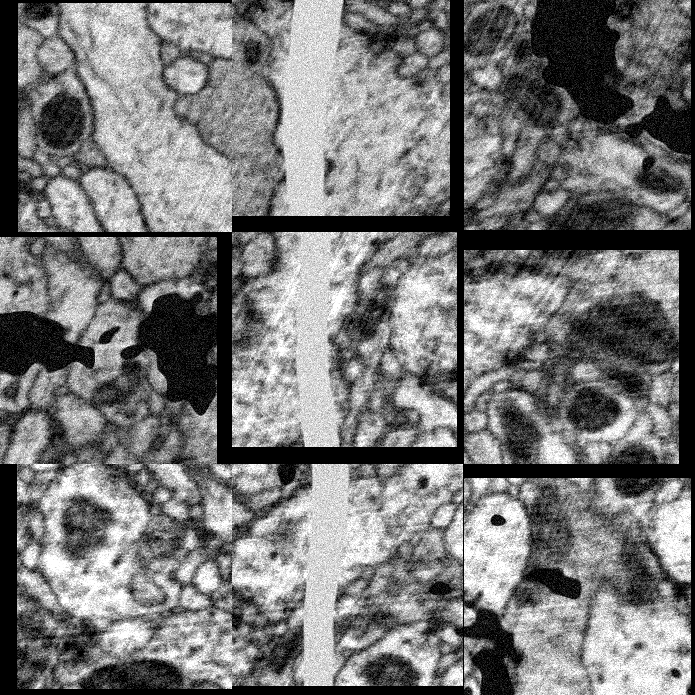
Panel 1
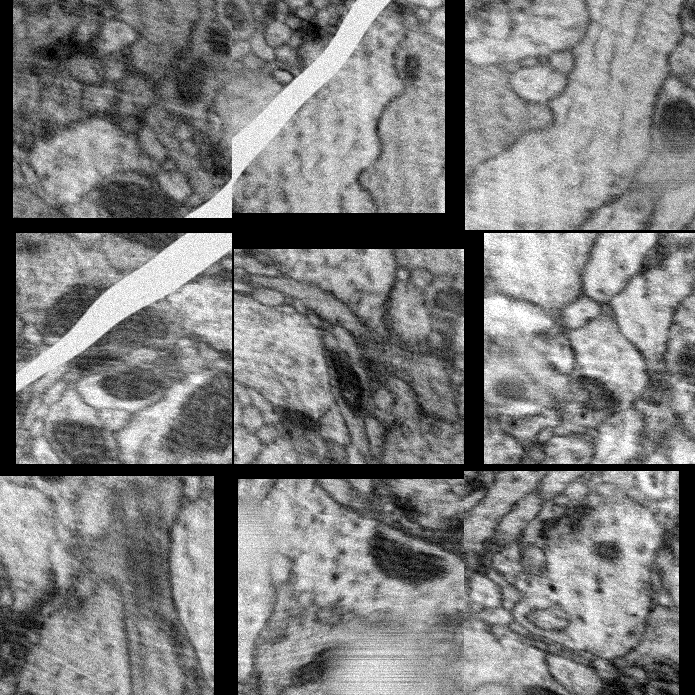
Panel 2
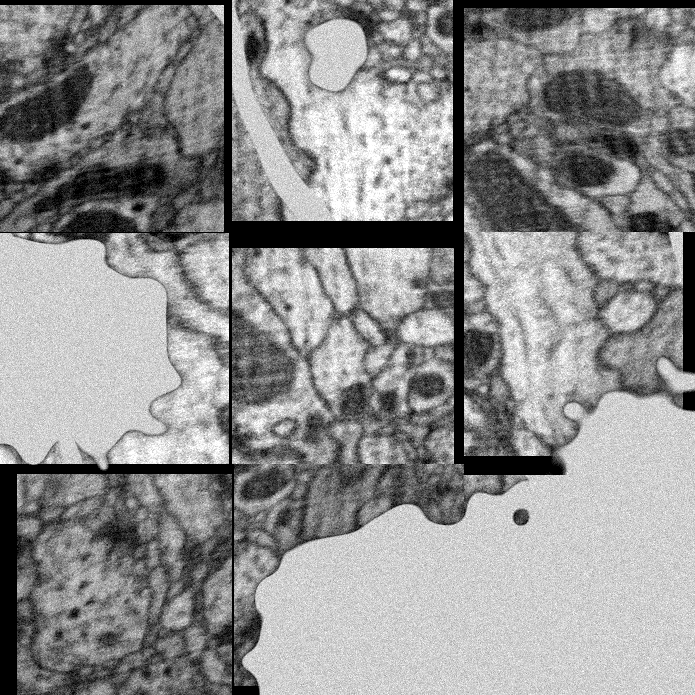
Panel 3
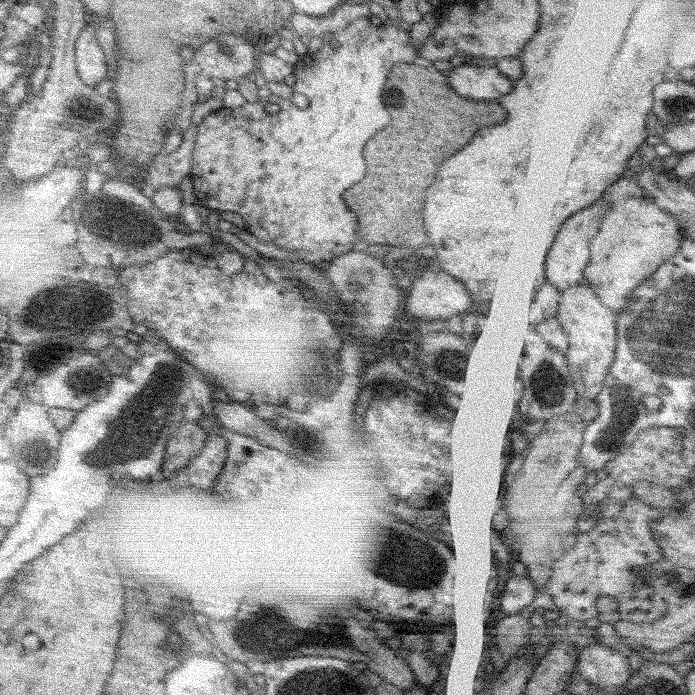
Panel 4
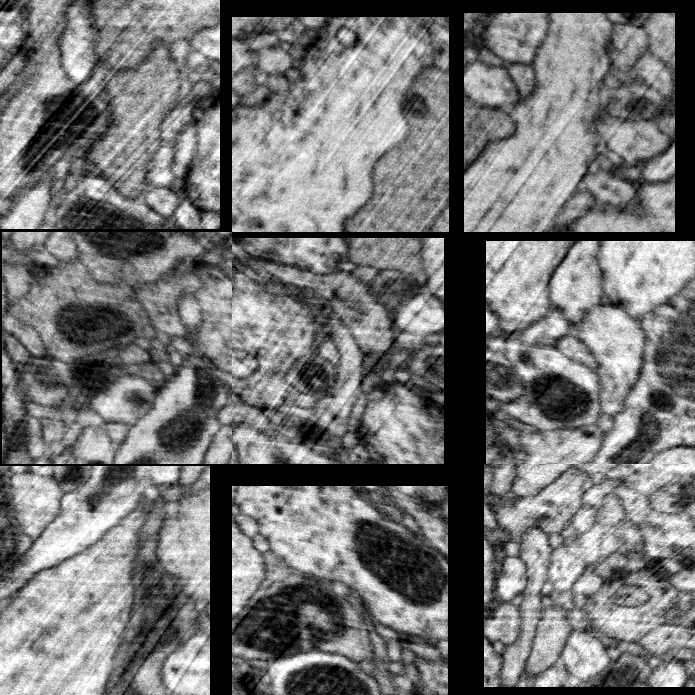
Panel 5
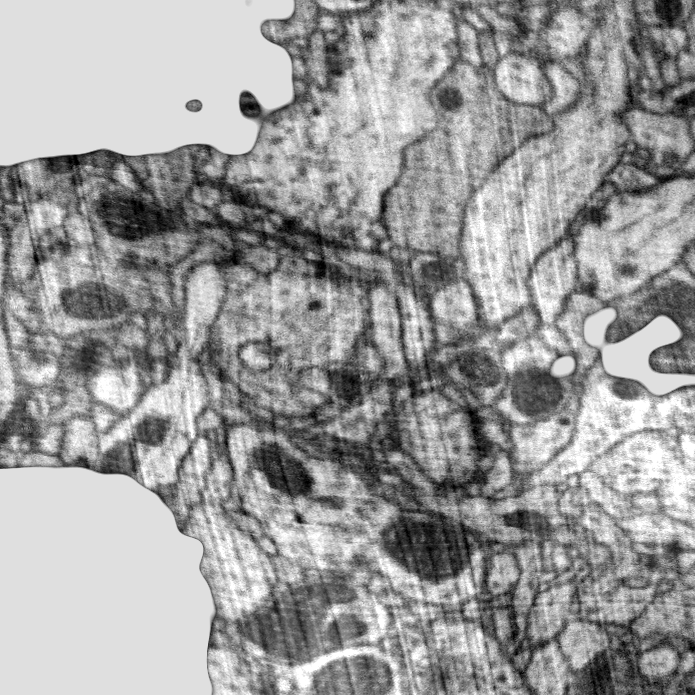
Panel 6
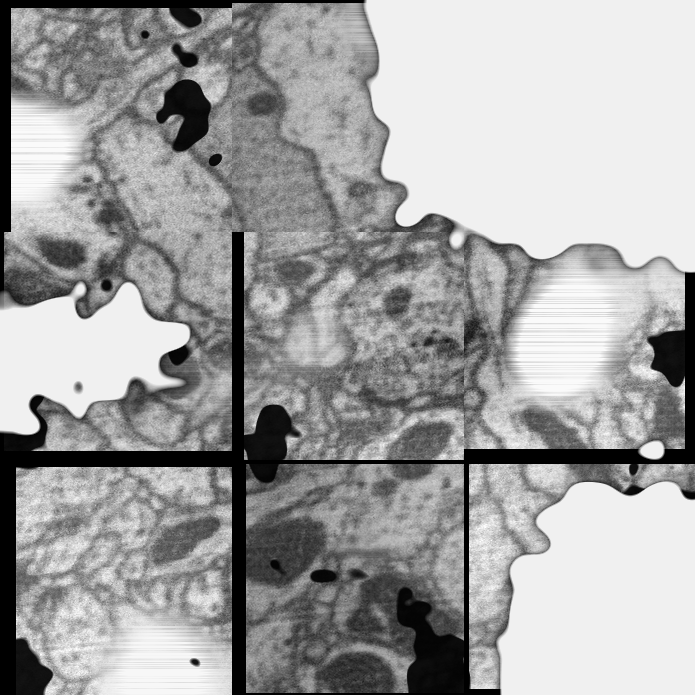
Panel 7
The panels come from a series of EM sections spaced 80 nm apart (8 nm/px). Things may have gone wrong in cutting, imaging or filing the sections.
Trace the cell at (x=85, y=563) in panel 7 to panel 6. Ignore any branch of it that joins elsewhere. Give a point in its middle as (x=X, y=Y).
(x=603, y=598)

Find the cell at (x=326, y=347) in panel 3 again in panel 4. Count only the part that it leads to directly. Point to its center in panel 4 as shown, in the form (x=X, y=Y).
(x=592, y=331)

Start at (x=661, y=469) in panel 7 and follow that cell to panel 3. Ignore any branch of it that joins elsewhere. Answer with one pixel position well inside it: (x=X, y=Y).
(x=218, y=265)

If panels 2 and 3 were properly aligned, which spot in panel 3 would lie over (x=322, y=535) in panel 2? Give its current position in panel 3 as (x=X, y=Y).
(x=133, y=62)

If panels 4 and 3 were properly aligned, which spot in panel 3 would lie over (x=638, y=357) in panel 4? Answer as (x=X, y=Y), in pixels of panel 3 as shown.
(x=291, y=386)

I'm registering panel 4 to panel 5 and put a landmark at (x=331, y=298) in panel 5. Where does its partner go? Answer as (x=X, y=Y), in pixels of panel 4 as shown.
(x=336, y=280)

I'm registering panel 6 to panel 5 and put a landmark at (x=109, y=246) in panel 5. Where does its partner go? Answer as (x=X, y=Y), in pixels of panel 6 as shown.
(x=130, y=228)

